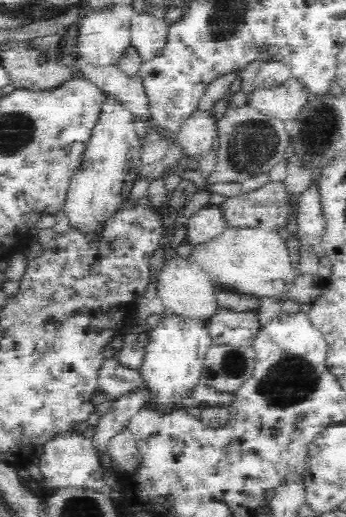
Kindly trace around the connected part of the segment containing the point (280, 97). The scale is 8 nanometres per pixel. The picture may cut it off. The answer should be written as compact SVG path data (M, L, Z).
M290 76L281 86L261 87L257 84L249 94L242 96L242 99L245 104L273 118L286 121L305 104L309 95L305 86Z

